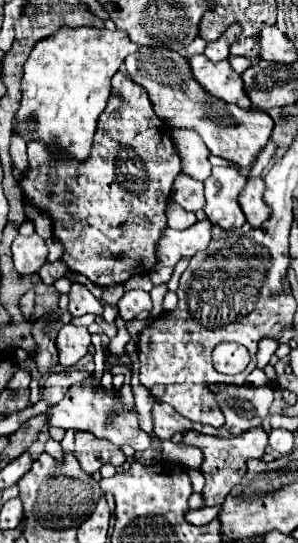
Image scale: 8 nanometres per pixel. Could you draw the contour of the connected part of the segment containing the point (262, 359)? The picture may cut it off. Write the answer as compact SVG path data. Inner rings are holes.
M263 338L258 344L258 351L256 354L257 367L263 369L268 365L271 356L274 354L279 344L271 338Z

